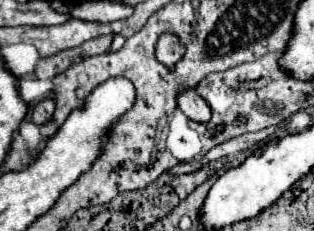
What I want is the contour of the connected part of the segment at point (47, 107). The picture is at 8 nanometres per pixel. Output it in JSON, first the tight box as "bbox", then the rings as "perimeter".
{"bbox":[31,99,55,125],"perimeter":[[[51,99],[41,101],[41,103],[33,109],[33,113],[31,113],[31,121],[37,123],[37,125],[45,125],[47,121],[51,121],[53,111],[55,111],[55,101],[51,101]]]}

